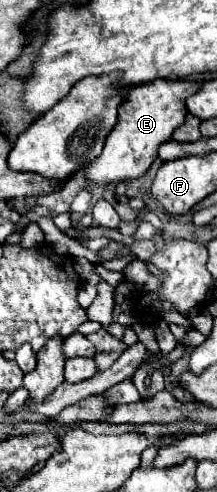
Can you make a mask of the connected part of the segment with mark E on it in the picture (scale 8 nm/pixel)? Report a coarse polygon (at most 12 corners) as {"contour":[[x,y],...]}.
{"contour":[[198,85],[130,87],[88,183],[144,177]]}

